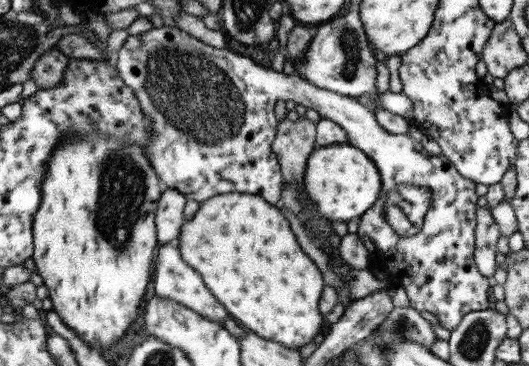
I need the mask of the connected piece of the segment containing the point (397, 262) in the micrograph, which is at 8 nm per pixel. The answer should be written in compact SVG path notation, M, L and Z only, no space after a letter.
M172 25L128 36L113 54L112 62L122 83L132 91L142 113L150 120L148 161L162 188L177 189L185 199L193 199L198 204L216 194L230 192L251 193L270 205L278 204L283 183L277 157L270 149L279 122L273 114L274 103L292 101L314 109L320 118L339 125L346 134L346 143L367 155L378 170L381 196L358 217L356 235L361 240L367 237L374 244L373 265L383 273L390 287L405 289L412 309L432 313L448 331L459 324L465 313L488 309L490 285L473 262L475 183L458 175L442 154L429 155L420 142L414 142L406 134L388 133L375 122L373 112L356 98L316 89L294 73L276 72L225 47L206 45Z

